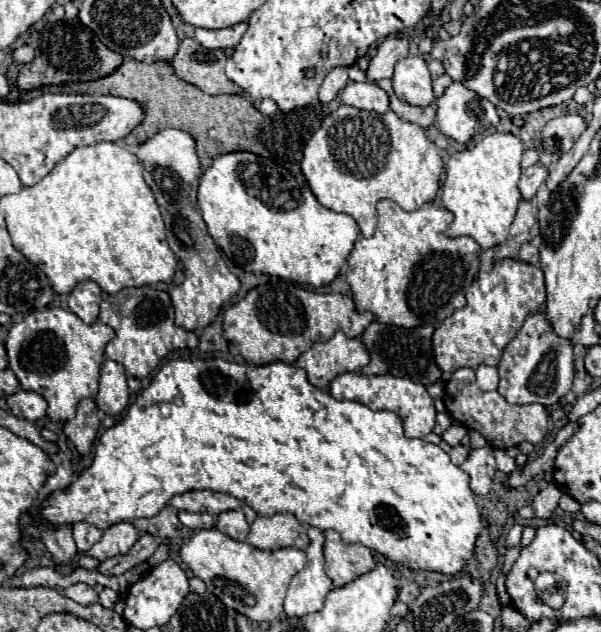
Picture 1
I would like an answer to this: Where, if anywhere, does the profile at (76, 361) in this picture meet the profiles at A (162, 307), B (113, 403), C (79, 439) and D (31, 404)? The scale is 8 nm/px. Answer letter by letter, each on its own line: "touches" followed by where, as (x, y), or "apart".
A: touches (109, 340)
B: touches (99, 378)
C: touches (76, 408)
D: touches (38, 394)

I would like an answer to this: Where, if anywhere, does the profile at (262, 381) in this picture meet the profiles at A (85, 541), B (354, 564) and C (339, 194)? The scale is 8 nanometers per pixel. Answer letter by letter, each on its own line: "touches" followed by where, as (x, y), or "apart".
A: touches (89, 522)
B: touches (348, 543)
C: apart

